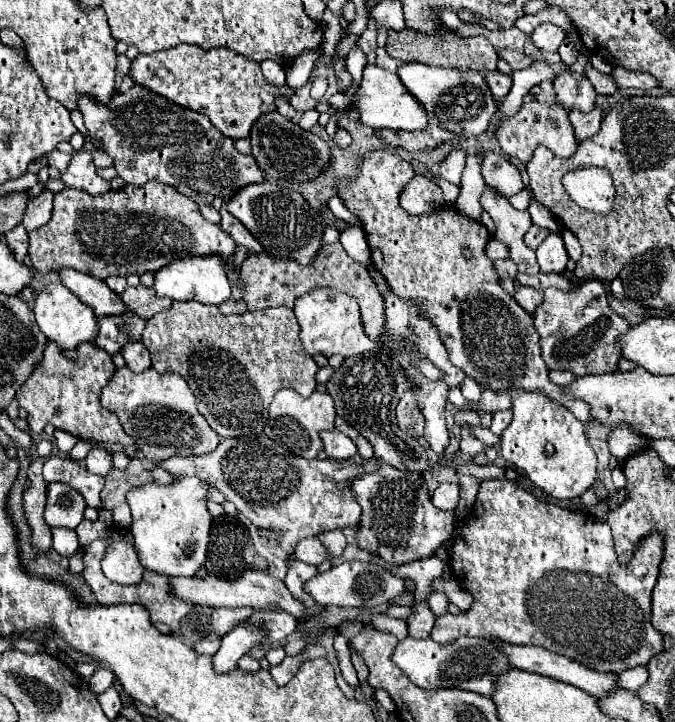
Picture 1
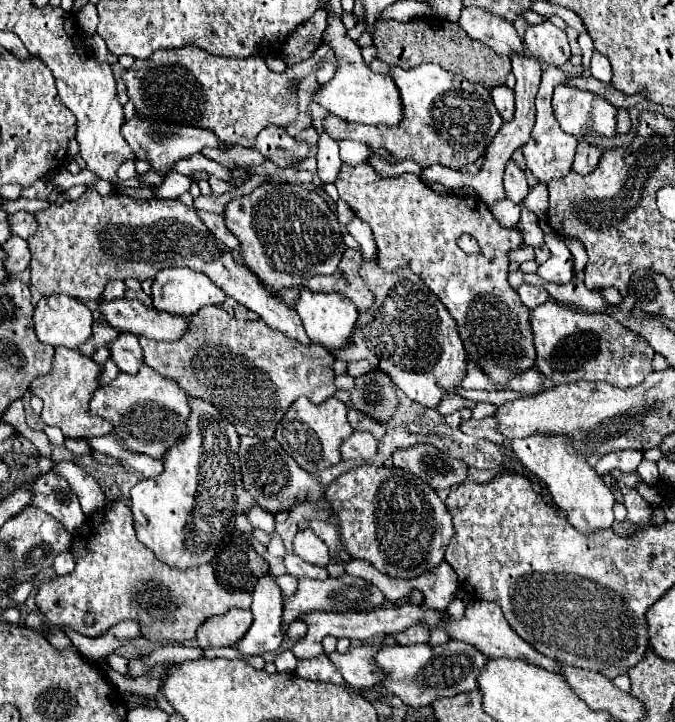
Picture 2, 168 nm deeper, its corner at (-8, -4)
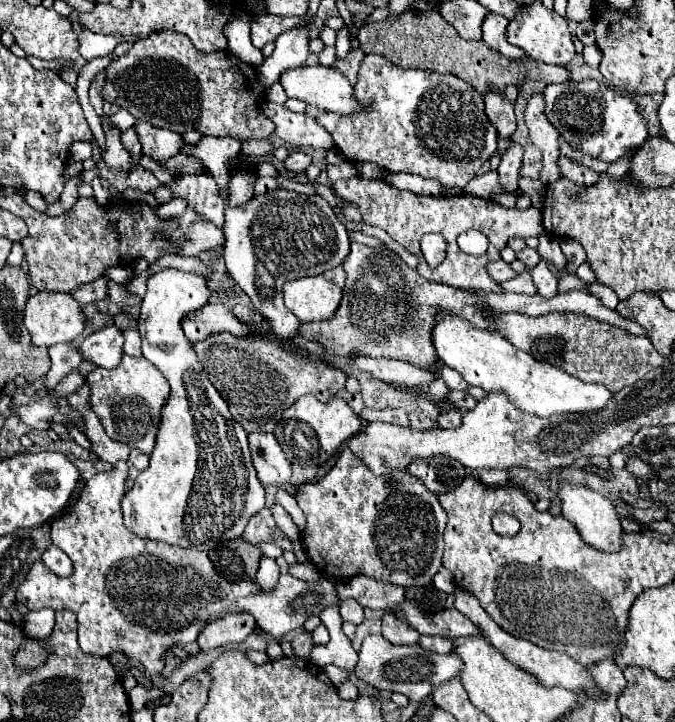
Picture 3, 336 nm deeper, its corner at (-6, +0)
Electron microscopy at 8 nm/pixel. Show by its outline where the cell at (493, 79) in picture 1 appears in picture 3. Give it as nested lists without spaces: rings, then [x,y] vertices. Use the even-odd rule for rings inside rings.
[[[503,93],[485,95],[483,101],[485,101],[485,113],[487,113],[489,121],[493,121],[493,127],[497,129],[497,137],[499,139],[511,137],[517,129],[513,103],[509,103]]]

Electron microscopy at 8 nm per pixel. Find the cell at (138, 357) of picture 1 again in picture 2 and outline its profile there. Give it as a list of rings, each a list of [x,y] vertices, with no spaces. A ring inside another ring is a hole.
[[[121,333],[117,341],[109,345],[111,359],[117,363],[117,367],[125,373],[139,373],[139,367],[143,365],[143,349],[139,347],[139,339],[131,333]]]

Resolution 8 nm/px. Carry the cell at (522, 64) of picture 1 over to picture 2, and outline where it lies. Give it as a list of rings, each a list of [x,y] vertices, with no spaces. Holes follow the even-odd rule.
[[[465,7],[459,17],[459,25],[465,33],[485,45],[489,45],[499,55],[523,55],[523,43],[511,23],[499,15],[491,15],[479,7]]]

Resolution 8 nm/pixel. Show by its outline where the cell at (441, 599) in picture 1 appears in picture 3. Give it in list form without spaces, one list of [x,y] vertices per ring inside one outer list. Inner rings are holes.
[[[421,637],[419,645],[425,647],[427,651],[433,651],[433,653],[439,653],[439,655],[447,655],[447,653],[453,651],[451,639],[445,639],[445,637]]]

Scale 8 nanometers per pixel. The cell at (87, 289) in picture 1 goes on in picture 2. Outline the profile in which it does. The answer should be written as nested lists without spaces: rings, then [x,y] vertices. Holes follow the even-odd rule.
[[[101,299],[99,311],[103,319],[117,331],[147,335],[149,339],[157,341],[175,341],[187,331],[185,317],[171,315],[167,311],[155,311],[151,307],[145,307],[141,301]]]

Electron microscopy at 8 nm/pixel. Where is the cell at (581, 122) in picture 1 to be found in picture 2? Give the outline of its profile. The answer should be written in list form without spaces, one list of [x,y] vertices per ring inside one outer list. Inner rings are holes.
[[[581,141],[577,147],[577,155],[575,155],[575,163],[573,163],[573,171],[587,175],[595,169],[597,161],[601,157],[601,149],[597,145],[589,145],[587,141]]]

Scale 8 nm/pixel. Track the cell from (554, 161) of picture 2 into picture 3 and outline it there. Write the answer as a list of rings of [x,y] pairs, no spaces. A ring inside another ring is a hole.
[[[531,95],[527,97],[527,107],[525,107],[525,125],[529,127],[529,137],[531,141],[543,151],[543,169],[539,181],[545,185],[551,185],[557,181],[559,167],[557,167],[557,157],[559,157],[559,131],[551,127],[551,123],[543,115],[543,95]]]

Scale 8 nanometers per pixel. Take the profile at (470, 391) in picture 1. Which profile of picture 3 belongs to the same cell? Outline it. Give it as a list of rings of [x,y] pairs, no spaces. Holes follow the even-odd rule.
[[[439,311],[435,315],[431,335],[441,363],[459,371],[471,387],[501,391],[509,395],[509,399],[513,399],[513,405],[521,411],[539,417],[551,417],[557,413],[597,413],[605,409],[605,405],[613,397],[613,391],[609,391],[605,385],[585,383],[551,363],[537,361],[529,353],[515,349],[499,333],[477,329],[459,315]]]

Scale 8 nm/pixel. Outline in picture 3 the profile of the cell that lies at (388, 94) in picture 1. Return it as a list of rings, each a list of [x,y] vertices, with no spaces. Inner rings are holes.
[[[323,65],[297,67],[293,71],[285,71],[285,75],[281,75],[279,83],[283,85],[287,97],[301,99],[307,105],[319,107],[323,111],[333,111],[333,113],[339,113],[339,115],[351,115],[351,113],[361,111],[361,105],[353,99],[353,87],[347,81],[347,77],[341,75],[339,71],[331,69],[331,67],[323,67]]]

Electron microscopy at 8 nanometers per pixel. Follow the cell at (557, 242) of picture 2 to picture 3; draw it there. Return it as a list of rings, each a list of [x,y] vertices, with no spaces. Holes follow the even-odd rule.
[[[541,261],[537,267],[531,269],[531,277],[537,289],[537,295],[543,299],[551,299],[557,293],[557,279],[555,275],[549,271],[547,261]]]

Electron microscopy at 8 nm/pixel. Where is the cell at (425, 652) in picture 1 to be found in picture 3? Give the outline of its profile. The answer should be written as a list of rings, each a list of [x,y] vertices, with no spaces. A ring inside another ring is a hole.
[[[369,635],[363,639],[359,661],[355,665],[355,675],[359,681],[379,691],[403,693],[409,701],[423,701],[431,695],[433,687],[447,679],[459,677],[457,671],[461,671],[461,659],[455,653],[437,655],[433,651],[425,651],[421,645],[393,645],[381,635]]]

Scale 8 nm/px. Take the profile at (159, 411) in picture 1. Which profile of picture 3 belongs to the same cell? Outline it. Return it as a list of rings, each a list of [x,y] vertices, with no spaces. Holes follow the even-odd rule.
[[[123,355],[119,367],[115,369],[101,369],[91,371],[87,377],[91,387],[89,405],[95,415],[101,419],[105,433],[113,441],[121,441],[129,447],[135,447],[149,455],[155,445],[155,435],[161,423],[161,407],[169,397],[169,385],[161,371],[145,357],[129,357]]]

